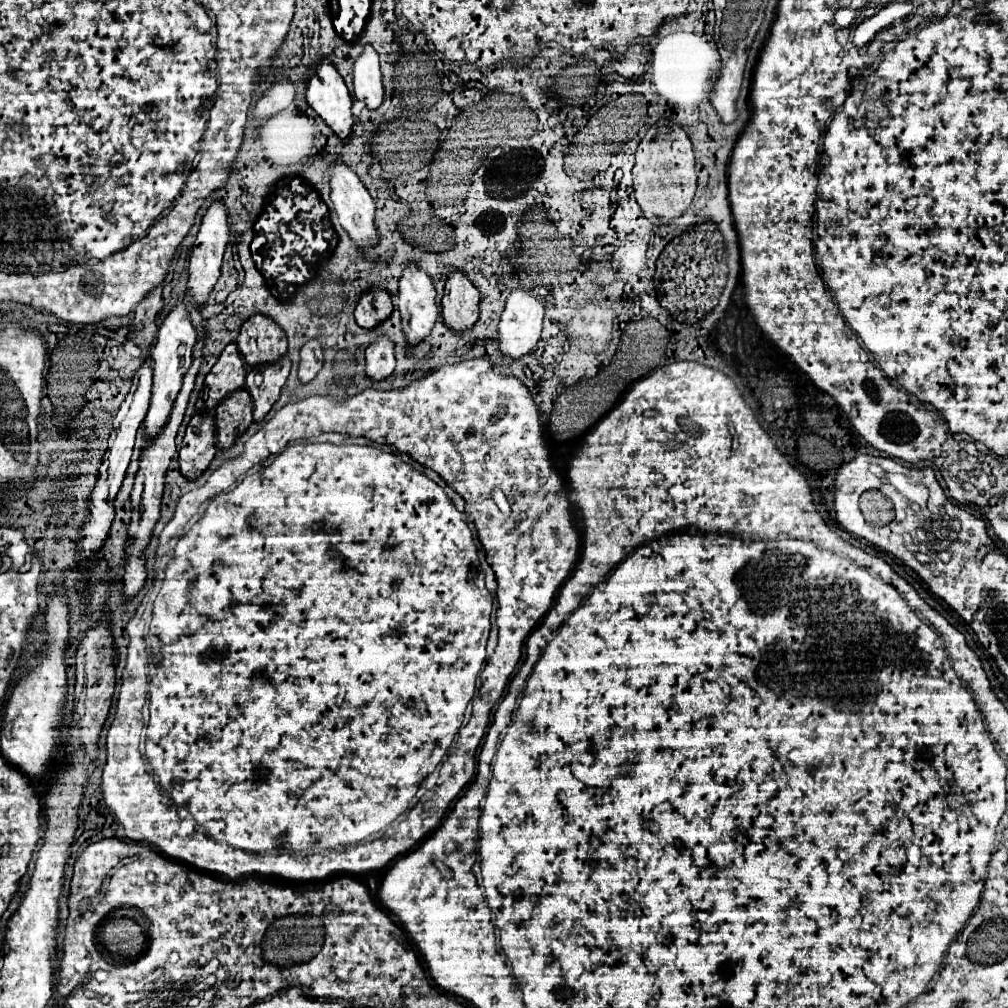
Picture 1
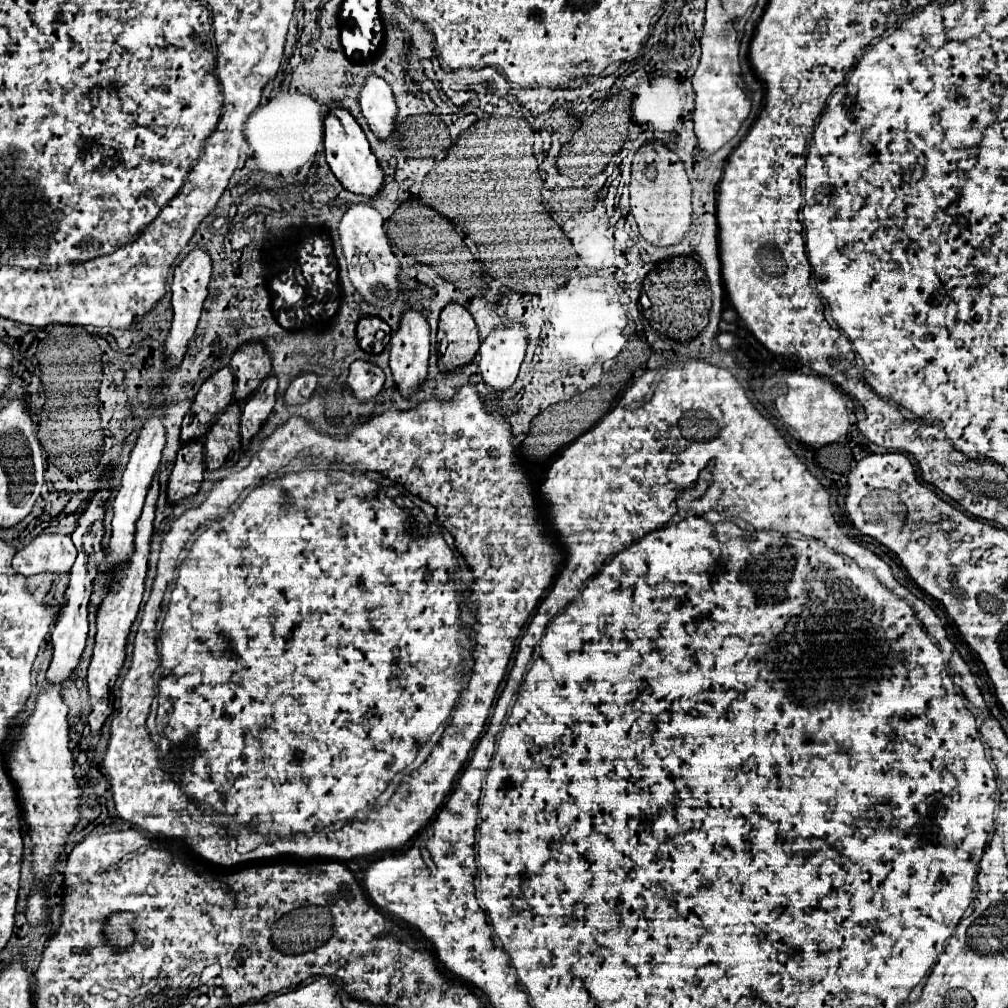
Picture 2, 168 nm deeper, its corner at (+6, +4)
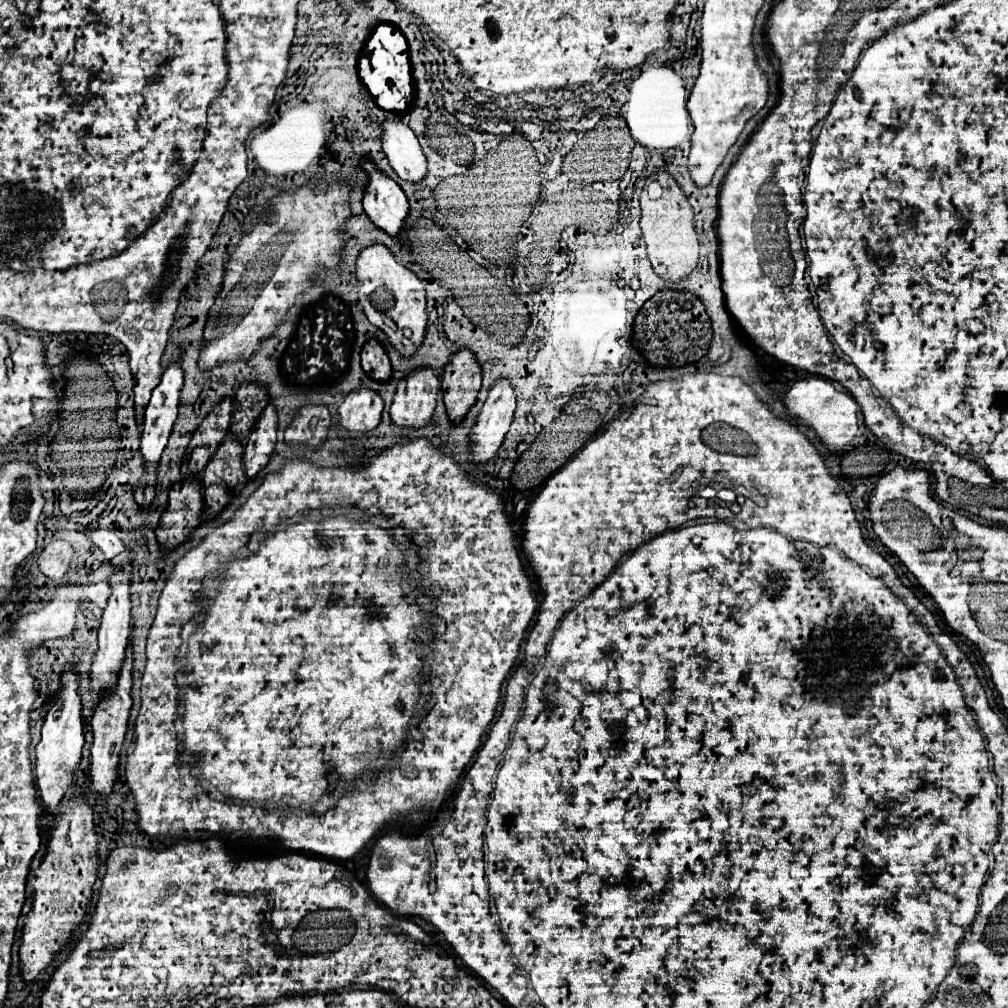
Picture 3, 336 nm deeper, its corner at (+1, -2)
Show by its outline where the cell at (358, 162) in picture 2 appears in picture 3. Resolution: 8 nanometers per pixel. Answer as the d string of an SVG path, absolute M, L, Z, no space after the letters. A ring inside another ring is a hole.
M362 159L362 167L370 175L370 183L364 189L366 215L378 229L386 231L390 237L398 237L410 213L404 191L368 159Z

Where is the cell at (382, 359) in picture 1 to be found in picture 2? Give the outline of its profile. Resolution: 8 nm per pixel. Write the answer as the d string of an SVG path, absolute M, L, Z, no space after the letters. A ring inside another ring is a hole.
M353 361L349 367L349 377L347 377L347 387L353 389L353 393L361 401L369 401L375 397L385 381L385 373L379 365L373 365L369 361Z

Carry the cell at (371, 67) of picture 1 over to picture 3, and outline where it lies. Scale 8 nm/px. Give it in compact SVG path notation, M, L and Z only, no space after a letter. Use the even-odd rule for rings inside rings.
M388 113L382 137L384 153L398 173L400 179L410 183L420 183L428 173L428 161L414 133L410 133L408 125L400 115Z

